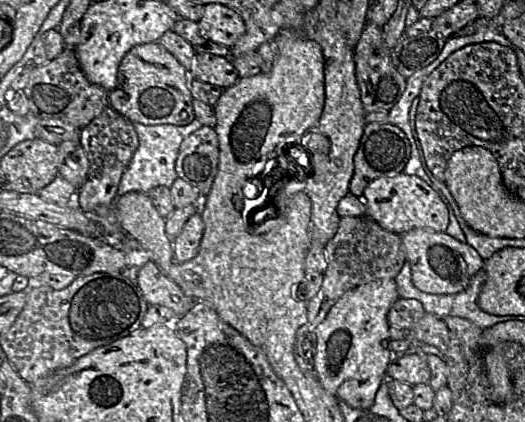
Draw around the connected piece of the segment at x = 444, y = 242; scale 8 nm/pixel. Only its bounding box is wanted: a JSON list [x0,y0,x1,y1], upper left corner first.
[400,228,484,294]

